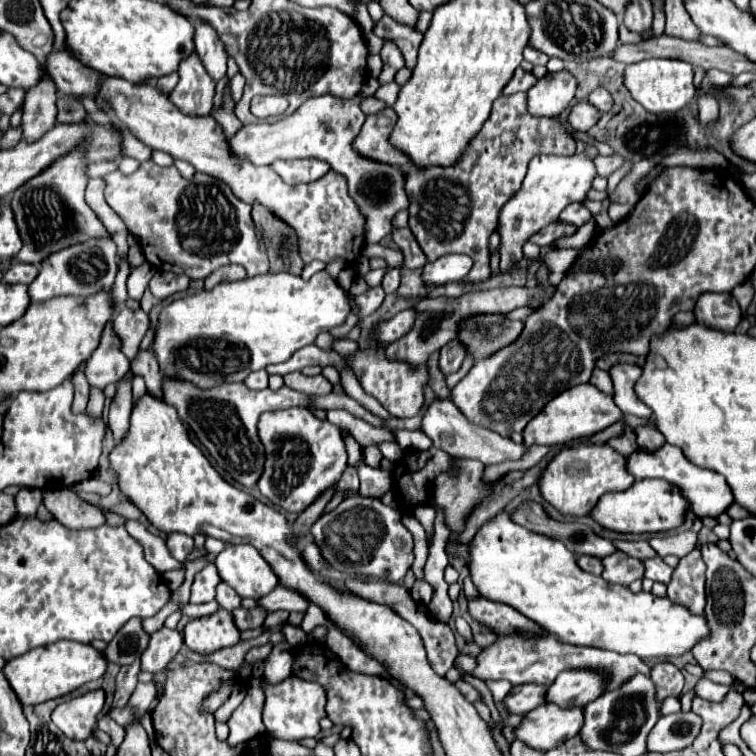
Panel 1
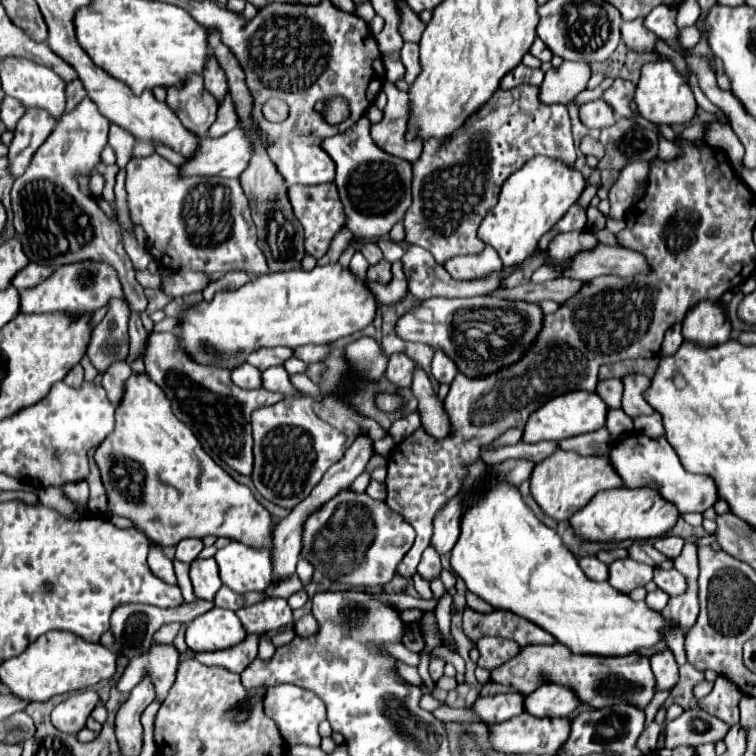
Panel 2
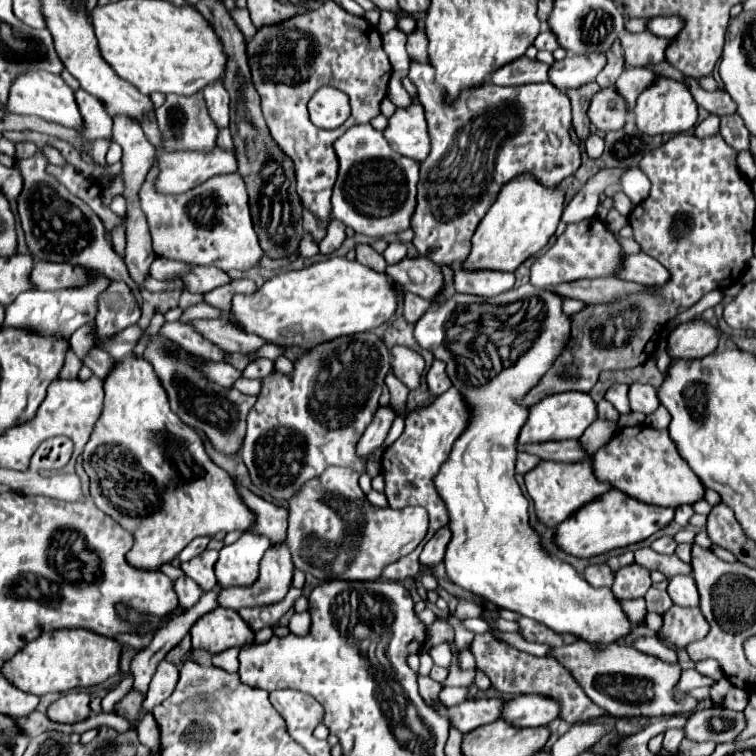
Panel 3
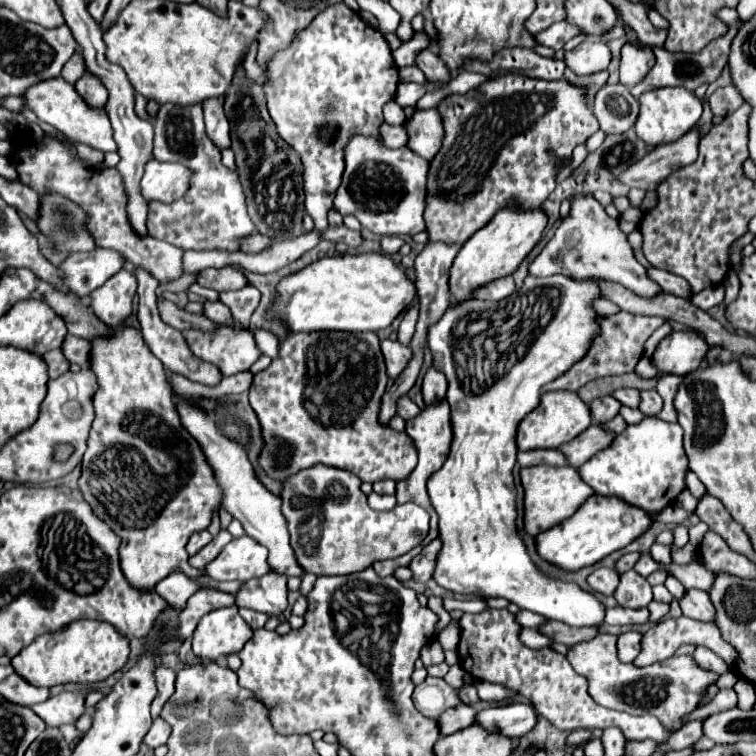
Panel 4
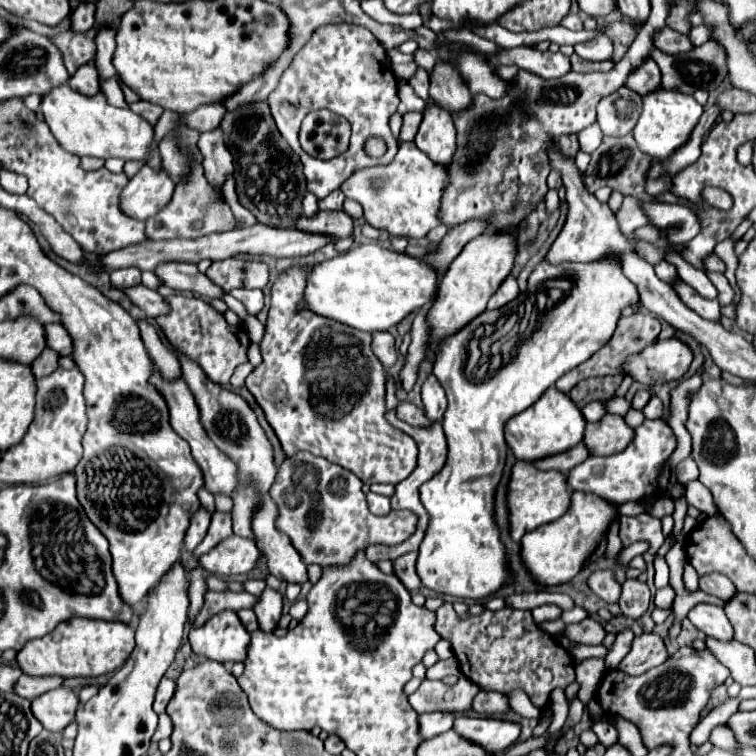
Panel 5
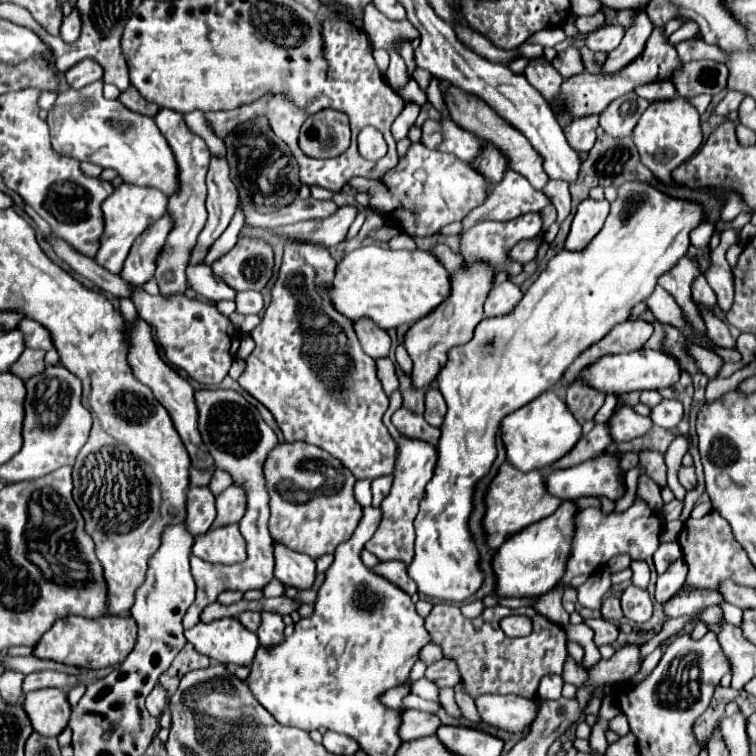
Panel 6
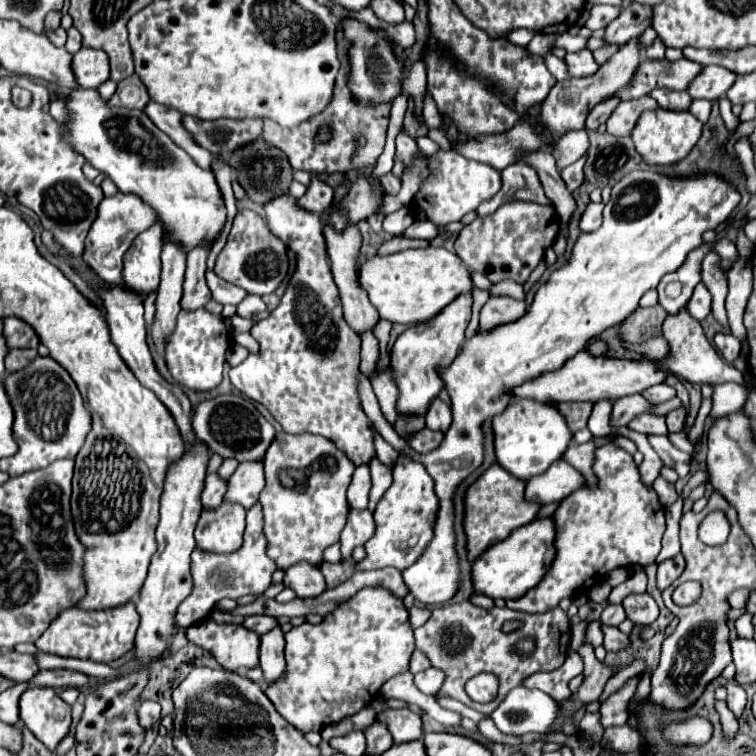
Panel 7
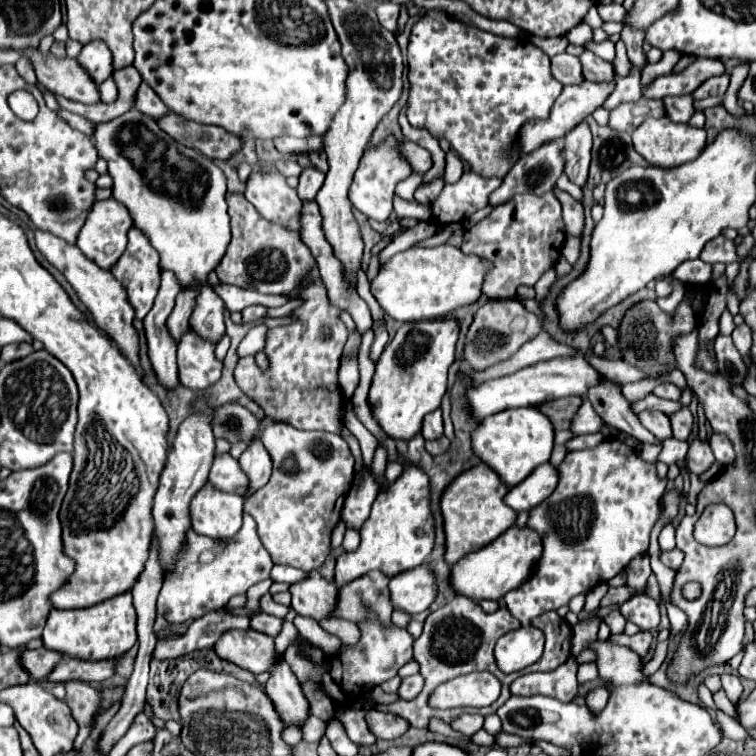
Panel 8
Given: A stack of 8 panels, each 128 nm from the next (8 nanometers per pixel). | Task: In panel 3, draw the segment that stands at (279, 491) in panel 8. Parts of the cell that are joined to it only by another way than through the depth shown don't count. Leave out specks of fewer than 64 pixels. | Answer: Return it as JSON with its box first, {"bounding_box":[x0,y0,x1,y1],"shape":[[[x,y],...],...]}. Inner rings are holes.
{"bounding_box":[288,466,428,580],"shape":[[[330,466],[322,476],[308,480],[298,494],[288,500],[288,550],[298,570],[316,576],[318,580],[378,580],[386,564],[410,554],[428,532],[428,512],[422,506],[408,506],[402,510],[376,508],[366,500],[366,494],[358,486],[358,474],[354,470],[342,470]]]}

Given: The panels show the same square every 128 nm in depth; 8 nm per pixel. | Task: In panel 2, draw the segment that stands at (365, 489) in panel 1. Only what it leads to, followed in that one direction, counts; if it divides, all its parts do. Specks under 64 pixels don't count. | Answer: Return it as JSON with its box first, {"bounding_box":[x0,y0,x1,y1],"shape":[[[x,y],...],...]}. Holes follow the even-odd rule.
{"bounding_box":[366,480,386,500],"shape":[[[372,480],[370,486],[366,488],[366,494],[370,498],[374,498],[374,500],[384,500],[386,498],[386,486],[380,484],[380,482],[376,482],[376,480]]]}

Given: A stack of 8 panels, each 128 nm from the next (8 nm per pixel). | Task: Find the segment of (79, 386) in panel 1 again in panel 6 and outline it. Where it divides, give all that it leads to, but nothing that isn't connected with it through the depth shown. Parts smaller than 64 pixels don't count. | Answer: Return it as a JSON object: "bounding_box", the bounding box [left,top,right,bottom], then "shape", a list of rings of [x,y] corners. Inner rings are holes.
{"bounding_box":[10,348,44,380],"shape":[[[30,348],[24,350],[22,356],[10,368],[10,372],[22,380],[40,374],[42,370],[44,370],[44,350],[30,350]]]}

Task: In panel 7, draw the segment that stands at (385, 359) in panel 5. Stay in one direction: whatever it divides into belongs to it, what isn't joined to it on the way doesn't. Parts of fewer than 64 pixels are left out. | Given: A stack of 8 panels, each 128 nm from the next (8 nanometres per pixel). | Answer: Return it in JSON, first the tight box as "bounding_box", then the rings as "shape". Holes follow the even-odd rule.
{"bounding_box":[324,224,378,332],"shape":[[[350,224],[342,232],[338,232],[334,226],[324,226],[324,238],[326,238],[326,254],[328,254],[328,260],[330,260],[334,282],[340,290],[340,300],[342,300],[346,322],[350,324],[350,328],[354,332],[372,330],[372,326],[378,322],[378,312],[370,304],[368,294],[362,288],[360,276],[358,276],[358,258],[360,258],[360,248],[362,248],[362,234],[360,234],[358,226]]]}

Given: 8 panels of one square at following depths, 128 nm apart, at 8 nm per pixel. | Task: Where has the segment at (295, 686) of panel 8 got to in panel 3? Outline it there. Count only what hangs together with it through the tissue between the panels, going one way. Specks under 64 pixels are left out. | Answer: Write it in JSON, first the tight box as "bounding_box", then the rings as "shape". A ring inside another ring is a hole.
{"bounding_box":[220,544,292,608],"shape":[[[286,544],[270,546],[260,564],[260,576],[250,586],[230,586],[220,590],[220,604],[224,608],[246,608],[246,606],[270,606],[280,602],[292,584],[292,562]]]}

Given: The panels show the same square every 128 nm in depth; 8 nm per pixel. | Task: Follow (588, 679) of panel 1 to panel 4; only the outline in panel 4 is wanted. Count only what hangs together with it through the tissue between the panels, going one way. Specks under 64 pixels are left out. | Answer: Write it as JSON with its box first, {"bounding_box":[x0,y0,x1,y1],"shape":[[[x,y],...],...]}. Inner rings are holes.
{"bounding_box":[476,704,536,738],"shape":[[[510,704],[478,712],[476,724],[506,738],[520,738],[536,726],[536,712],[526,704]]]}

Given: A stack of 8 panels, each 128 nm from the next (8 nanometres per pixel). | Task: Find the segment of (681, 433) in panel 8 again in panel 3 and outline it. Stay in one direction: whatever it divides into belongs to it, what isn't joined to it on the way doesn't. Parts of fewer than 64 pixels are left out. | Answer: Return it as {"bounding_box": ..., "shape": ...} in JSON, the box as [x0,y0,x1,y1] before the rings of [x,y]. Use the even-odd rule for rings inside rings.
{"bounding_box":[630,384,658,414],"shape":[[[634,384],[630,386],[630,408],[634,412],[642,412],[642,414],[652,414],[658,406],[658,392],[654,386],[650,384]]]}

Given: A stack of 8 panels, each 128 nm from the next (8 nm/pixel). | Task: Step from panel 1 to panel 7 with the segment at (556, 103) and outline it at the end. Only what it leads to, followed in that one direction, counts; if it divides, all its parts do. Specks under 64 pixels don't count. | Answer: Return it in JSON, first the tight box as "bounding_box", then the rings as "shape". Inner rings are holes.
{"bounding_box":[606,4,652,46],"shape":[[[626,4],[620,12],[620,16],[610,22],[610,26],[606,26],[606,40],[610,44],[618,44],[624,46],[626,42],[630,42],[632,38],[638,38],[646,28],[652,26],[652,6],[648,4]]]}

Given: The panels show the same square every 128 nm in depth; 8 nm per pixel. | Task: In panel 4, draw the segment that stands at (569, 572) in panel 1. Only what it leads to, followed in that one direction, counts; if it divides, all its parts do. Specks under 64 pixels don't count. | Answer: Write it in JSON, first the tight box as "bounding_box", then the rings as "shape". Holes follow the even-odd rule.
{"bounding_box":[426,274,604,626],"shape":[[[554,274],[554,276],[548,276],[548,278],[528,276],[524,280],[524,286],[518,292],[514,292],[510,298],[504,298],[502,302],[482,302],[482,300],[474,298],[474,302],[466,302],[466,306],[450,306],[446,310],[446,314],[440,318],[440,322],[434,324],[428,330],[428,346],[430,346],[432,356],[434,356],[434,368],[440,370],[442,374],[446,374],[446,380],[448,380],[448,398],[446,400],[450,404],[450,418],[452,418],[452,432],[454,432],[452,452],[450,452],[448,460],[444,462],[444,466],[438,472],[434,472],[428,478],[428,484],[426,484],[430,502],[432,502],[438,518],[440,518],[440,522],[438,522],[438,538],[442,542],[442,548],[438,552],[438,560],[436,560],[436,568],[434,568],[432,578],[436,580],[436,584],[440,584],[442,588],[446,588],[450,592],[464,594],[464,596],[476,596],[476,598],[506,598],[506,600],[514,602],[516,606],[520,606],[522,610],[542,614],[548,620],[560,620],[560,622],[566,622],[570,626],[600,626],[604,622],[604,606],[594,598],[594,594],[584,592],[580,586],[570,584],[570,582],[550,580],[532,564],[532,560],[530,560],[530,556],[528,556],[528,552],[524,548],[524,542],[522,542],[522,538],[518,536],[518,530],[516,530],[516,504],[514,504],[516,488],[514,488],[512,468],[514,468],[516,454],[518,454],[516,428],[518,428],[520,420],[540,404],[542,386],[556,380],[558,376],[568,372],[576,362],[580,362],[586,356],[586,352],[590,350],[594,338],[598,336],[598,330],[600,330],[598,318],[600,318],[600,314],[594,310],[594,300],[602,298],[602,288],[598,286],[598,282],[602,282],[602,280],[598,280],[598,278],[582,278],[582,280],[578,280],[578,278],[570,278],[566,274]]]}

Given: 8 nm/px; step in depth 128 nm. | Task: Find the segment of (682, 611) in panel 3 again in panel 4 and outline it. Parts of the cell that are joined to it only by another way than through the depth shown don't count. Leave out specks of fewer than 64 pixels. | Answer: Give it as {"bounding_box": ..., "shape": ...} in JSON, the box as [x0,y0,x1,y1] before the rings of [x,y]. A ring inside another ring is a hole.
{"bounding_box":[632,616,740,676],"shape":[[[686,616],[676,618],[676,620],[666,618],[666,620],[662,620],[660,624],[654,624],[648,632],[644,632],[644,636],[642,636],[642,650],[640,650],[640,654],[634,658],[632,664],[634,664],[636,668],[644,668],[644,666],[650,666],[650,664],[656,664],[656,662],[664,662],[664,660],[668,660],[682,644],[694,644],[694,646],[706,646],[706,648],[710,648],[714,654],[718,654],[718,656],[726,662],[728,670],[738,676],[740,654],[738,654],[738,650],[734,650],[732,644],[728,644],[728,642],[722,638],[718,626],[706,626],[704,622],[694,622],[694,620],[686,618]]]}

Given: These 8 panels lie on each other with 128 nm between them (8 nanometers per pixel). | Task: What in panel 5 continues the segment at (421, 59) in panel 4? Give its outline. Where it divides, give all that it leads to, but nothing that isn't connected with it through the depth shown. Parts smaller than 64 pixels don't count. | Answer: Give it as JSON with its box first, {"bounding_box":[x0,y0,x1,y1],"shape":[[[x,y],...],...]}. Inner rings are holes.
{"bounding_box":[430,64,472,114],"shape":[[[436,64],[430,76],[430,96],[440,108],[446,108],[450,114],[458,114],[472,106],[472,94],[468,86],[458,78],[458,72],[452,66]]]}

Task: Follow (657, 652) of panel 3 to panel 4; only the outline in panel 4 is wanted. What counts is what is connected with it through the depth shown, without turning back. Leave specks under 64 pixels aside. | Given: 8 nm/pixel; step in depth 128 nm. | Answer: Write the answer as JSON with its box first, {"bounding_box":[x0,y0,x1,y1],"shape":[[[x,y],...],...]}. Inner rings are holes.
{"bounding_box":[618,632,642,662],"shape":[[[624,632],[618,636],[618,660],[620,662],[632,662],[638,652],[640,652],[640,638],[642,634],[640,632]]]}

